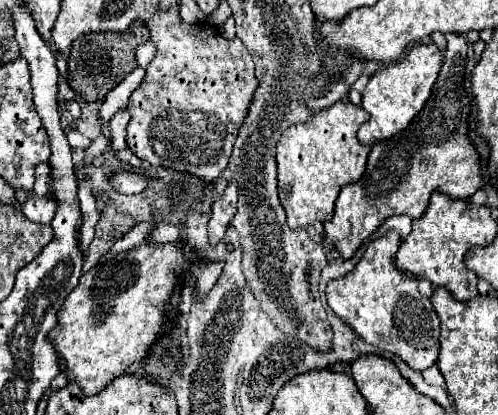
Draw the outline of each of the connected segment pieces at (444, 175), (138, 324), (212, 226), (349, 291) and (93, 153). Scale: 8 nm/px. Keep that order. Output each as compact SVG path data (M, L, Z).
M446 34L446 40L448 40L448 50L446 50L438 80L432 88L432 98L426 102L424 110L412 120L412 124L404 132L396 134L392 140L372 146L364 176L358 182L348 184L340 190L334 218L324 224L324 240L334 242L334 248L340 252L344 260L352 258L356 250L362 246L362 242L372 232L376 232L378 226L390 216L406 214L412 220L420 220L434 192L442 192L452 200L466 200L480 188L480 160L472 144L466 144L466 90L462 86L462 80L464 80L468 42L460 34Z
M150 242L122 252L106 262L100 262L86 274L82 274L74 292L70 292L64 300L56 326L48 334L48 340L54 344L58 356L66 360L64 372L68 376L68 382L78 384L86 396L92 396L116 376L138 366L148 352L148 344L152 344L152 340L156 340L156 336L160 334L160 324L164 324L164 300L168 300L168 296L172 294L176 280L184 278L184 272L186 260L182 254L182 242L162 246Z
M230 182L224 196L214 200L214 204L212 204L212 216L208 222L208 244L216 244L224 238L226 228L236 214L236 200L238 200L236 184Z
M396 230L370 240L354 272L328 282L326 298L334 314L352 326L362 340L400 356L408 368L422 372L434 366L440 354L440 320L430 300L434 288L430 282L406 276L394 266L398 248L400 236Z
M100 136L100 138L92 140L92 144L84 150L84 166L90 166L92 160L94 160L98 154L102 154L102 150L104 150L108 144L110 144L110 140L108 140L106 136Z

